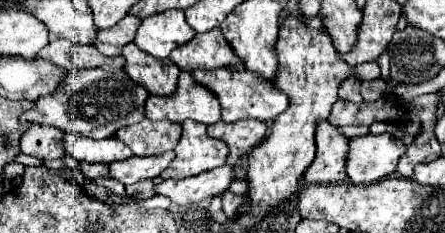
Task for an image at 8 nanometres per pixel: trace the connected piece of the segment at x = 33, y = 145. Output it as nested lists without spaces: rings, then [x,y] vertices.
[[[31,125],[29,131],[21,137],[21,151],[25,155],[33,155],[39,159],[61,159],[65,133],[55,127]]]

